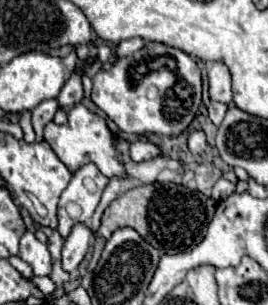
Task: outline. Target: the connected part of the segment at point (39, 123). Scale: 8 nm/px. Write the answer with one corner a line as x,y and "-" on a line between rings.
44,100
42,104
38,104
34,110
32,110
32,126
34,126
34,132
36,135
35,142
40,142
44,139
43,129
56,114
58,110
58,102
56,100

